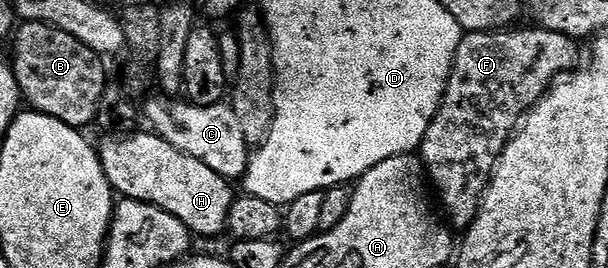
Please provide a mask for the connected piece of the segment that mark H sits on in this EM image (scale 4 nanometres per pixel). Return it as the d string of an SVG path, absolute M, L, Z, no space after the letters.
M137 130L123 138L104 139L108 140L98 144L98 151L102 170L113 193L129 200L153 204L166 210L166 214L174 214L174 218L188 227L193 237L225 235L234 201L233 185L214 174L206 162L198 162L198 158L182 154L178 146L170 146L170 142L151 130Z

